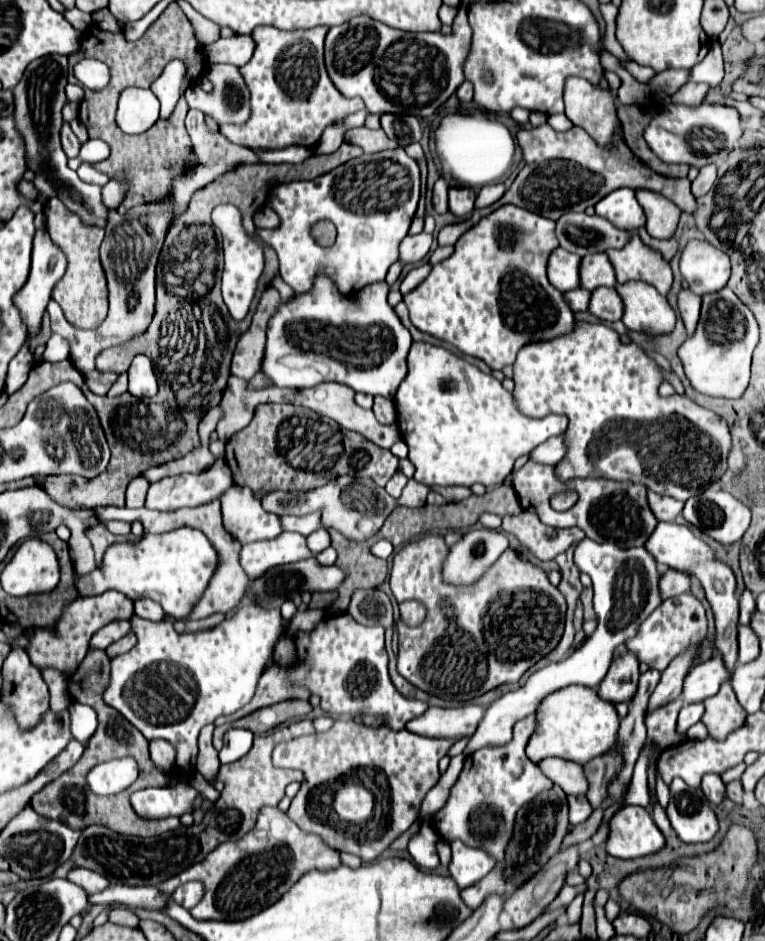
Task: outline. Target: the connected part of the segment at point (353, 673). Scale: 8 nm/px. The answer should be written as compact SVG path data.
M349 614L331 616L321 622L321 626L307 638L295 640L299 666L293 672L293 680L305 684L311 694L321 696L321 708L329 714L351 714L355 720L359 716L389 716L389 728L405 728L405 724L421 716L429 704L405 698L391 682L387 670L385 652L385 628L363 626L355 622Z

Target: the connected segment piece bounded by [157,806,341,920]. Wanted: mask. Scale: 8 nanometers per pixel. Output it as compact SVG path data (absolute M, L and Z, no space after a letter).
M265 806L259 810L257 824L251 832L237 842L219 844L205 860L163 880L157 888L161 894L173 894L179 884L199 880L205 886L205 894L201 902L189 910L195 920L245 920L277 902L277 898L309 870L329 870L337 866L341 866L337 850L329 848L317 834L303 832L277 806Z

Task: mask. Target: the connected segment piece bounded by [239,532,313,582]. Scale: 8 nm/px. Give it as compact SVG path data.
M285 532L277 540L261 540L245 544L239 552L239 562L249 582L255 582L275 566L291 564L311 556L313 554L309 554L309 548L305 546L305 538L301 534Z

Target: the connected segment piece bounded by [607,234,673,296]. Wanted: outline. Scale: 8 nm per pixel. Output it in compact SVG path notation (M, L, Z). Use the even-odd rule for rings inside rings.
M637 234L625 250L607 250L607 256L613 262L619 284L641 280L655 286L663 296L669 294L673 286L671 266L655 250L647 248Z

